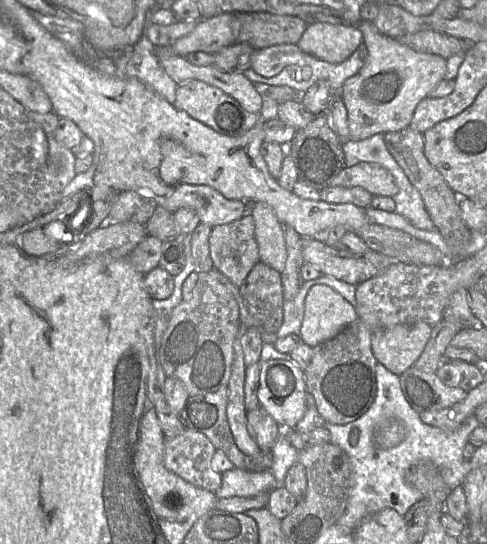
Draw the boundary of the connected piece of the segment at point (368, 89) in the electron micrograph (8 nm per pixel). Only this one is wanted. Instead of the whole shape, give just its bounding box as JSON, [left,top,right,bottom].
[341,20,447,141]

